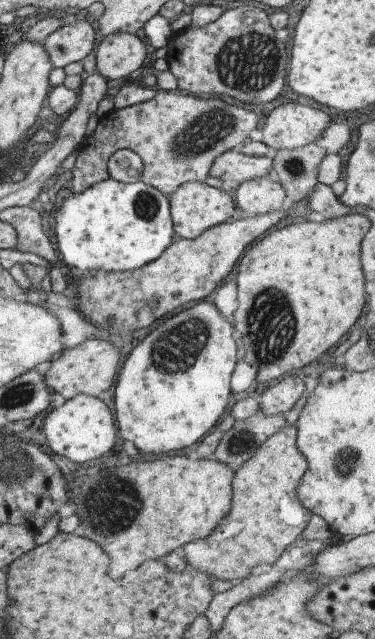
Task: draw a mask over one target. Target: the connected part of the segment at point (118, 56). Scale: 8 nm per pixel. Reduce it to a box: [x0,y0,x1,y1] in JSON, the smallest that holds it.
[95,32,146,81]

